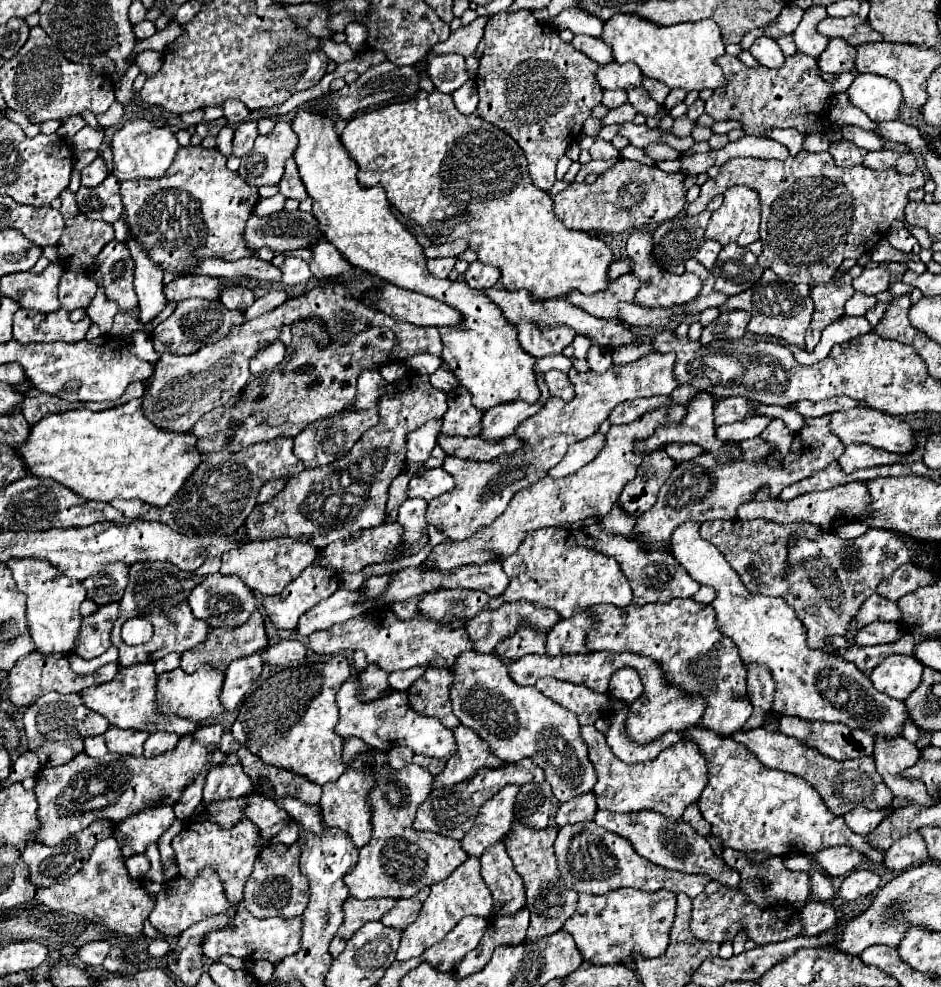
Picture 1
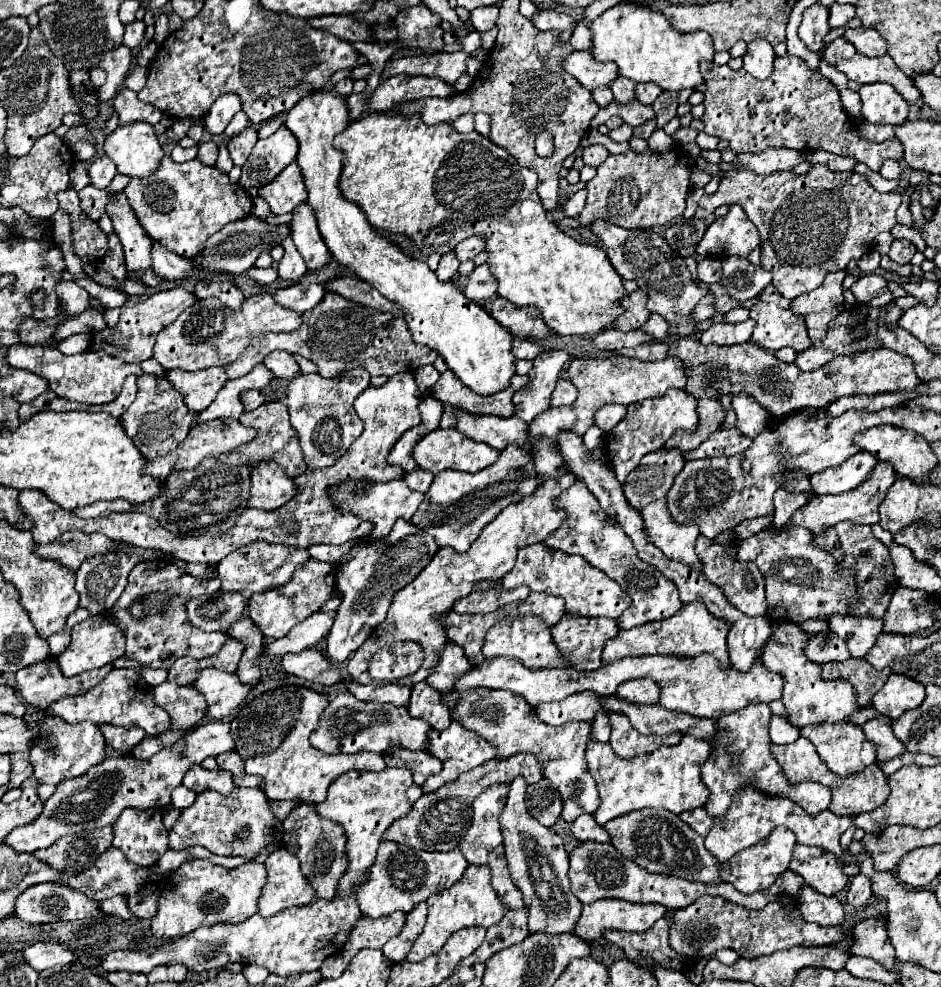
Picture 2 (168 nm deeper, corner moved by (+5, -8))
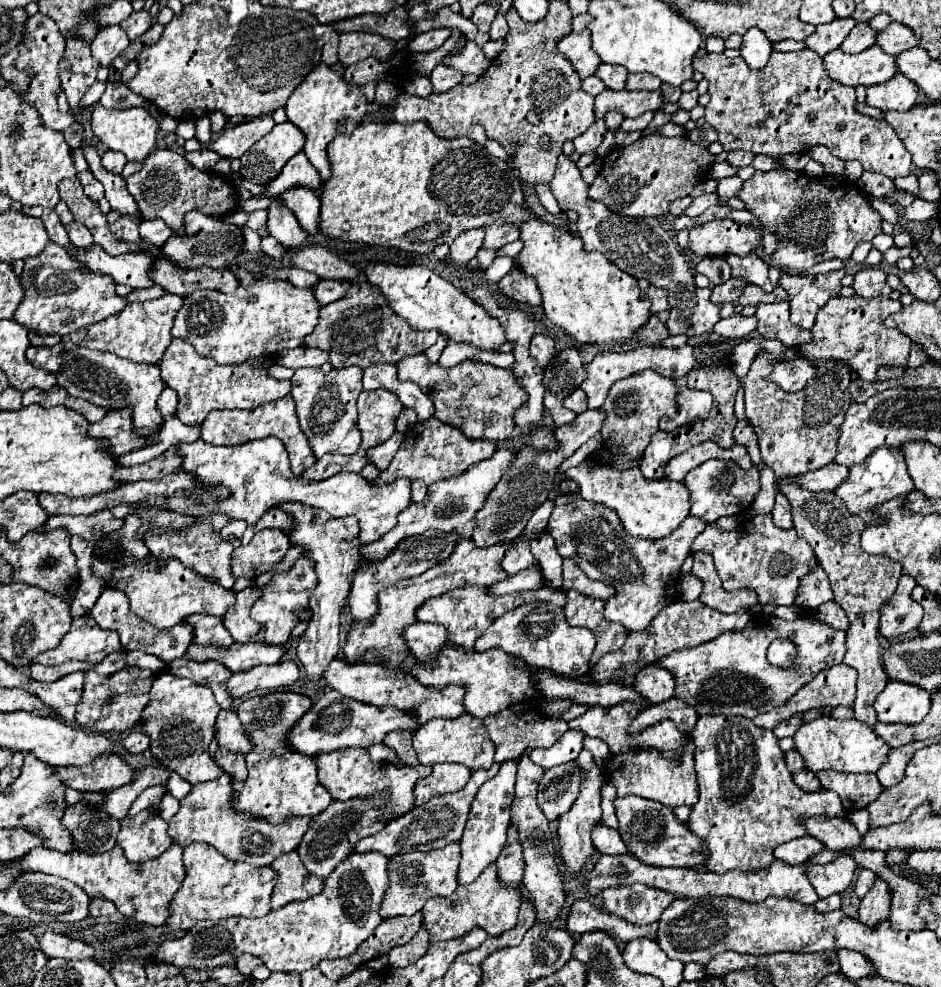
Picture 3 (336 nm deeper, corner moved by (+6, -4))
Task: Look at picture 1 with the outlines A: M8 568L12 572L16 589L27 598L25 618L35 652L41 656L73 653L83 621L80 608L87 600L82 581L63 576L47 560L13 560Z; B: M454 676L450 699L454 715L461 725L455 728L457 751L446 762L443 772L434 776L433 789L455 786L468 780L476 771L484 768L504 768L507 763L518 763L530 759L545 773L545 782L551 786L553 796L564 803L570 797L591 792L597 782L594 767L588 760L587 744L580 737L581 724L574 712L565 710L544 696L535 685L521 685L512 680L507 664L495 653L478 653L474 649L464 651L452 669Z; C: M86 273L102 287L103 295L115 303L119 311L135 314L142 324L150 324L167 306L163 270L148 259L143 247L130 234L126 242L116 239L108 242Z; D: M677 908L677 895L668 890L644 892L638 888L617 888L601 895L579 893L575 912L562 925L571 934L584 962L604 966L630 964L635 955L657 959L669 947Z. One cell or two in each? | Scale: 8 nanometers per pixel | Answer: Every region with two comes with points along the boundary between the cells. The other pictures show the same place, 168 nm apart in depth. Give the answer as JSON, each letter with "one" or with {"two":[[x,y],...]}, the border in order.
{"A":"one","B":{"two":[[461,725],[470,727],[489,745],[490,750],[495,755],[507,762]]},"C":{"two":[[126,242],[125,244],[134,263],[132,284],[137,299],[135,314]]},"D":"one"}

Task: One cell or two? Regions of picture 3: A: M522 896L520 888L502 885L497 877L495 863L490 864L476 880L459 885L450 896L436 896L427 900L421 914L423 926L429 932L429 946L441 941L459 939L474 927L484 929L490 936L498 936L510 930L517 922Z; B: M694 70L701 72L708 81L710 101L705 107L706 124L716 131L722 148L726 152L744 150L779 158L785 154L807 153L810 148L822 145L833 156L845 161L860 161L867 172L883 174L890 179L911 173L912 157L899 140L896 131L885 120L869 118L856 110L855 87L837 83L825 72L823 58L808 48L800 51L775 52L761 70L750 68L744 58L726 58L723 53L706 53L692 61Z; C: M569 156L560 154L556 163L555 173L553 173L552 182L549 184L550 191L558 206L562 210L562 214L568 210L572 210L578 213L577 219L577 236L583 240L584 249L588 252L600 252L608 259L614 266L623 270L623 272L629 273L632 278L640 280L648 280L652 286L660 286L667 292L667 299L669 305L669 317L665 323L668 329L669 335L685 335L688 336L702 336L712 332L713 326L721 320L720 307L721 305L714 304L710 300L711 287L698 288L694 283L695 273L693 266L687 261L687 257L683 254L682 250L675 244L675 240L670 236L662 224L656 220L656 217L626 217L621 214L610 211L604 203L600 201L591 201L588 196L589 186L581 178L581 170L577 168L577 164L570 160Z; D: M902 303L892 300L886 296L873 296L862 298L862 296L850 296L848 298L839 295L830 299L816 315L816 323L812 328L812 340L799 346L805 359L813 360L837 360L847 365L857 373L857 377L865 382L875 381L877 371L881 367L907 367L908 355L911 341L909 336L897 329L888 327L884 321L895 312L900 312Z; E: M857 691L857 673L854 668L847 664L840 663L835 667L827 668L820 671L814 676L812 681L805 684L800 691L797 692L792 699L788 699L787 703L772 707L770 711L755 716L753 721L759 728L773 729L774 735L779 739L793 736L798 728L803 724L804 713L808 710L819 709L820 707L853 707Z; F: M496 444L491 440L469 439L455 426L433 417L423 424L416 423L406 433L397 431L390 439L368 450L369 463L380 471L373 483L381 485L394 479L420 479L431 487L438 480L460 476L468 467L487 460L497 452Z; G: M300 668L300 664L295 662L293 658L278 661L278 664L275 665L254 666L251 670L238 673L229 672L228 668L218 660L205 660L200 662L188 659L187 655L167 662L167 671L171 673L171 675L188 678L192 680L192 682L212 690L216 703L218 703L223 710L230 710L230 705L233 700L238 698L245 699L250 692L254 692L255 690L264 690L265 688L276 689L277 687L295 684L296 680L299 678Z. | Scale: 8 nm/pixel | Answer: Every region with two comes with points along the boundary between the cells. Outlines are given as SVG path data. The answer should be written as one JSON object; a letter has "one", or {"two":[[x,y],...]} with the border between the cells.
{"A":"one","B":"one","C":"one","D":"one","E":{"two":[[803,713],[793,714],[772,728]]},"F":{"two":[[405,433],[391,461],[380,471]]},"G":{"two":[[233,673],[225,681],[225,691],[233,699]]}}

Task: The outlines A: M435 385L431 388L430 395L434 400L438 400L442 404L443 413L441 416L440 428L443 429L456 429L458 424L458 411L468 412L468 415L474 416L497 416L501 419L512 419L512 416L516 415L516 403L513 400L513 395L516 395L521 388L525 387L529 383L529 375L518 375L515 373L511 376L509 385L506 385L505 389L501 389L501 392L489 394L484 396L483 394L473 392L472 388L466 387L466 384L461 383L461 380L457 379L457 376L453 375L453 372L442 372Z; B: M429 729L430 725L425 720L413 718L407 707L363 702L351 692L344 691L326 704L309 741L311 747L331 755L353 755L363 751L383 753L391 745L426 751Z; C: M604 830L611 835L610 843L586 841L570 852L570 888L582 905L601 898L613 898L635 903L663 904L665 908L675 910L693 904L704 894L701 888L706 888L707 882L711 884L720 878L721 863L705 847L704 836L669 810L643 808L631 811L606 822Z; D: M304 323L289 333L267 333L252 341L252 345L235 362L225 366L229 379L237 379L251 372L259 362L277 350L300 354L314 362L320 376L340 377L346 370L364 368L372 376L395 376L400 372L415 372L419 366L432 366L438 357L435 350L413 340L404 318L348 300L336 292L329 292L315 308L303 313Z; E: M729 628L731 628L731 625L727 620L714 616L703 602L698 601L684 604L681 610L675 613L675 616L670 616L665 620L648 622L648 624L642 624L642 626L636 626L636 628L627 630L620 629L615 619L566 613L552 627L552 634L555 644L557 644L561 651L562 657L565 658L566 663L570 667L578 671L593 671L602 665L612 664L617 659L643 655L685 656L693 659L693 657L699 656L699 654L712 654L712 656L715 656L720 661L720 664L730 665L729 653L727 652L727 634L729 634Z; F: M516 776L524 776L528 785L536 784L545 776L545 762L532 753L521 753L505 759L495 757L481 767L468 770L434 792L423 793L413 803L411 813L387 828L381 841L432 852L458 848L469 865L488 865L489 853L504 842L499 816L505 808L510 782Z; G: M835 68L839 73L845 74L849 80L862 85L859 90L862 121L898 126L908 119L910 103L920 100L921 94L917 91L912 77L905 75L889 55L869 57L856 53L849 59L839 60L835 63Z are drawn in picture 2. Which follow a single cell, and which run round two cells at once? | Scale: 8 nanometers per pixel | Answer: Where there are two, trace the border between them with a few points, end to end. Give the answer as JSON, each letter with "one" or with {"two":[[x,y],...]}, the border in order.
{"A":"one","B":"one","C":{"two":[[609,843],[622,855],[636,862],[647,871],[676,875],[705,884]]},"D":"one","E":{"two":[[619,628],[616,635],[603,647],[601,653],[602,664]]},"F":{"two":[[509,783],[498,782],[489,784],[472,800],[470,823],[458,842],[458,847]]},"G":{"two":[[862,85],[864,83],[886,82],[910,102]]}}

